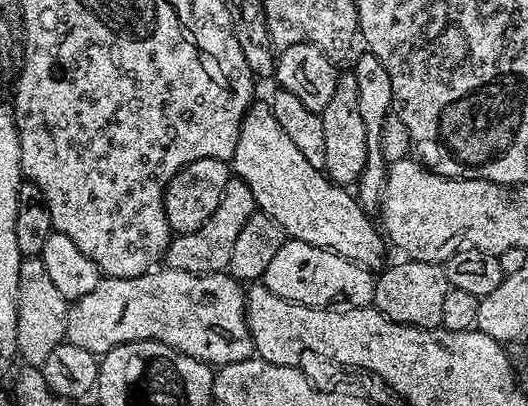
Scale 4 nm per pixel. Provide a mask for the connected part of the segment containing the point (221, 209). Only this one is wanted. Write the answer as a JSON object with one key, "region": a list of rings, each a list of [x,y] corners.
{"region":[[[230,177],[226,181],[226,189],[222,193],[222,201],[218,201],[218,209],[194,233],[176,235],[168,245],[166,263],[173,271],[185,271],[195,275],[214,275],[223,272],[230,261],[230,253],[234,249],[234,241],[238,238],[238,232],[250,217],[256,214],[258,208],[254,201],[254,193],[250,193],[250,185],[246,181]]]}

